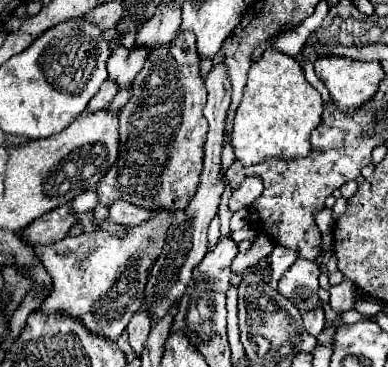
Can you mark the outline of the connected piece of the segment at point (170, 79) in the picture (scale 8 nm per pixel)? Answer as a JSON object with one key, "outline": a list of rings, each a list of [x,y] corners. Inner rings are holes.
{"outline":[[[180,32],[168,46],[150,50],[144,68],[132,84],[132,98],[120,112],[120,152],[108,174],[96,184],[98,202],[106,208],[114,200],[126,200],[148,210],[168,208],[170,212],[184,210],[192,194],[196,194],[198,176],[202,170],[202,152],[208,134],[208,120],[202,110],[206,106],[204,80],[198,74],[200,58],[196,54],[196,40],[192,32]]]}

